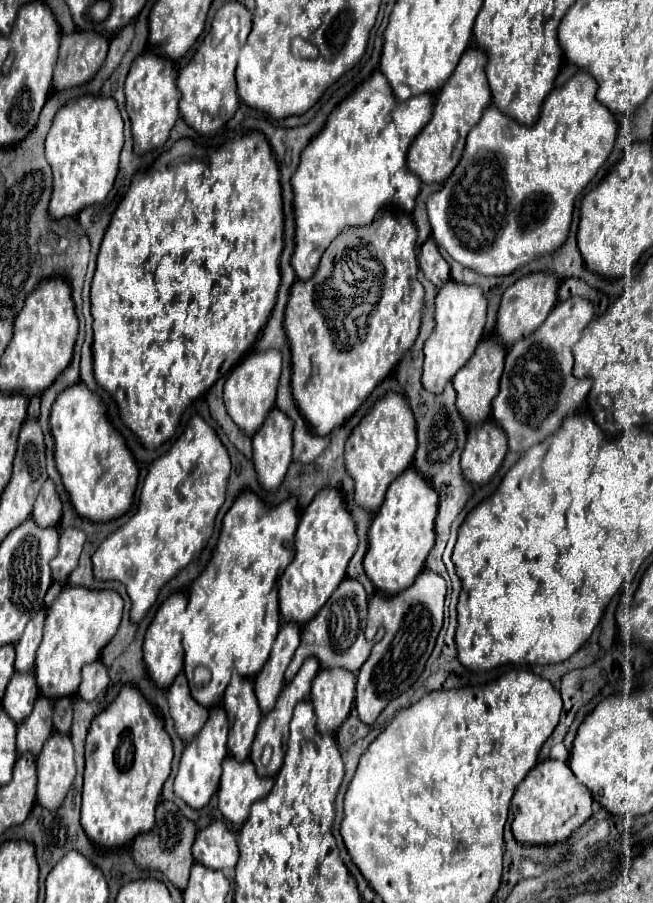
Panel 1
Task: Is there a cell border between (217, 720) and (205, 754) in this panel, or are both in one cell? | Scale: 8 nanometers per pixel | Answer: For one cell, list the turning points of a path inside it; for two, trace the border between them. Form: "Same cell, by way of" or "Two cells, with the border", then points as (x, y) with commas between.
Same cell, by way of (208, 729)

